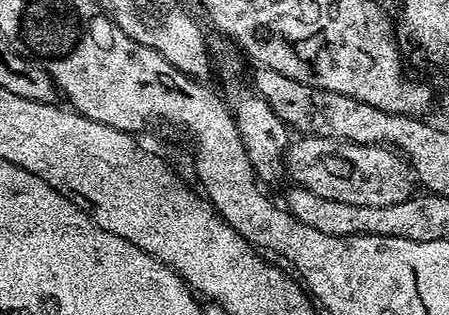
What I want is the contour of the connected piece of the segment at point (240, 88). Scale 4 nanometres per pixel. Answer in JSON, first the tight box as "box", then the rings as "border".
{"box":[214,47,290,186],"border":[[[224,47],[228,48],[220,48],[217,52],[215,49],[214,52],[215,67],[225,76],[223,99],[228,109],[232,111],[232,117],[238,126],[238,134],[242,138],[242,146],[246,146],[246,154],[254,166],[257,180],[264,186],[276,184],[286,176],[284,153],[287,152],[290,143],[290,129],[282,122],[282,118],[278,118],[278,114],[274,114],[267,98],[260,95],[249,81],[247,84],[242,77],[236,76],[243,70],[245,64],[241,53],[235,47]]]}

